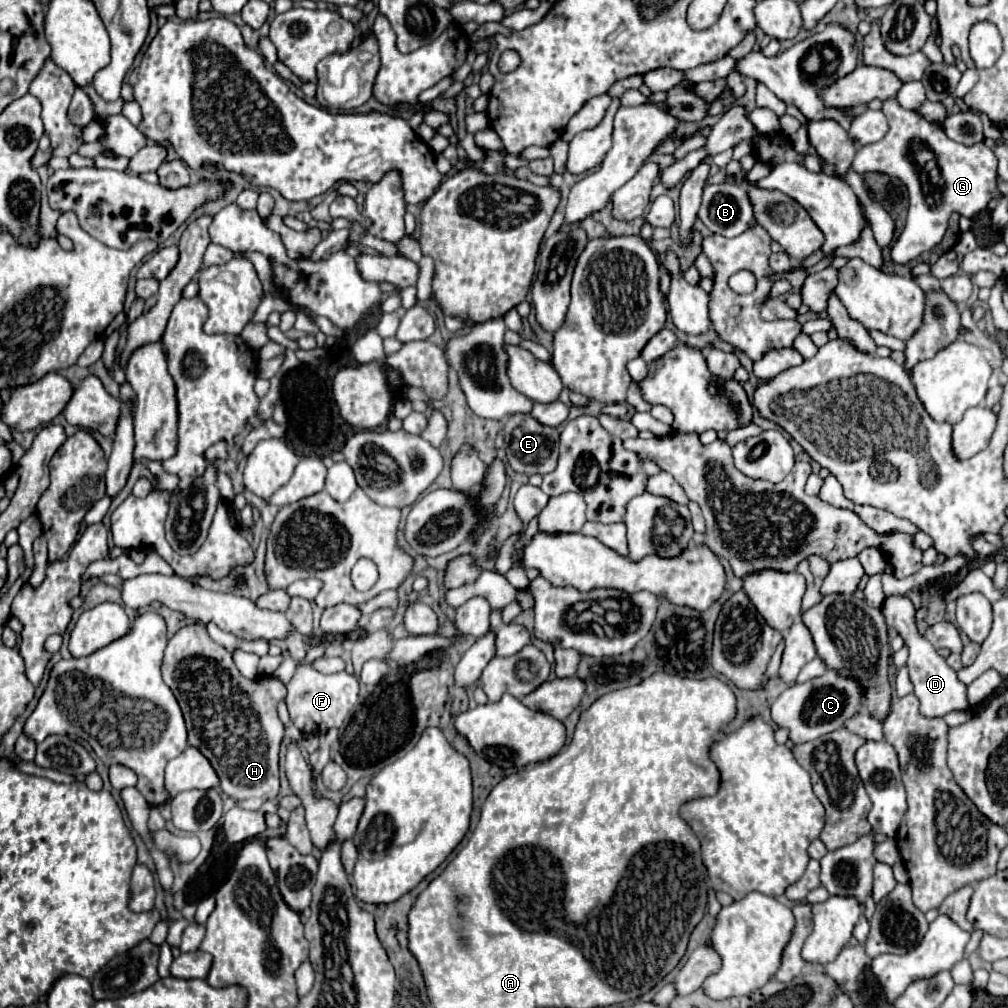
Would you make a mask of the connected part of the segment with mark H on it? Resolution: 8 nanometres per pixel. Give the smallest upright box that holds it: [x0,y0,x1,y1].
[162,623,286,811]

